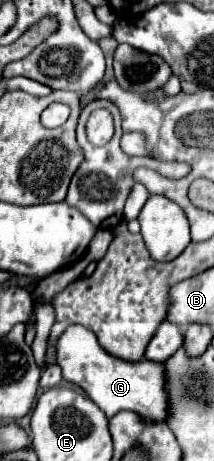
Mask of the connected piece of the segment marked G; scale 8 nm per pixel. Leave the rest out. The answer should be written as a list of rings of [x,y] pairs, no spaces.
[[[71,325],[59,337],[57,343],[57,361],[63,369],[63,379],[79,385],[89,399],[103,409],[107,417],[113,417],[119,411],[135,411],[147,419],[167,421],[169,417],[169,399],[165,393],[165,365],[149,363],[141,359],[137,363],[121,361],[117,357],[109,357],[97,343],[93,331],[85,329],[83,325]]]

